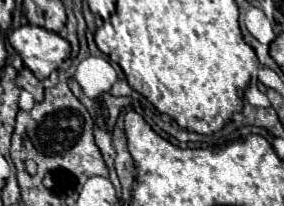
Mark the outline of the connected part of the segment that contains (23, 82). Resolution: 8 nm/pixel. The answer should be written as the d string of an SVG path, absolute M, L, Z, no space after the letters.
M24 67L24 69L18 73L16 85L18 85L20 89L26 89L28 93L32 93L32 95L34 95L34 101L42 101L42 99L44 99L44 87L42 87L42 81L38 81L30 69Z

